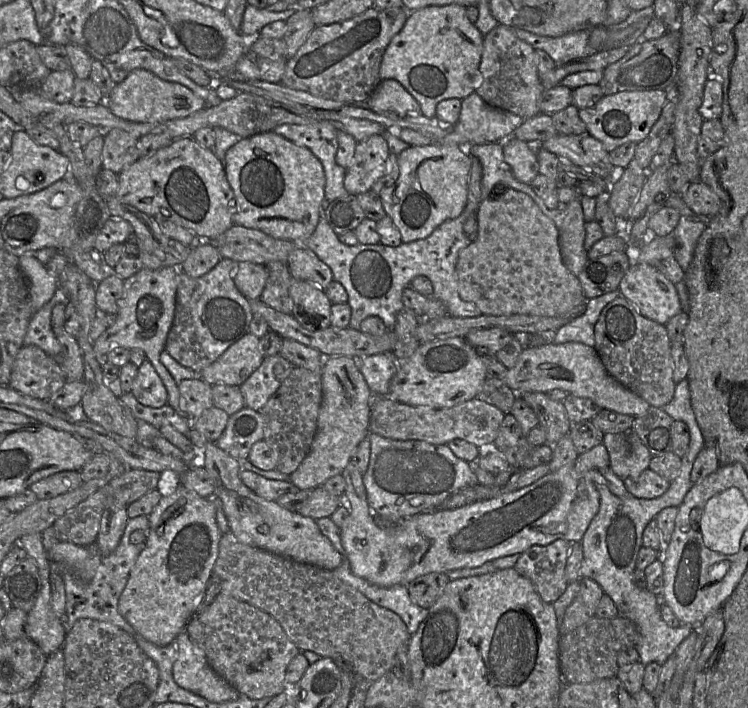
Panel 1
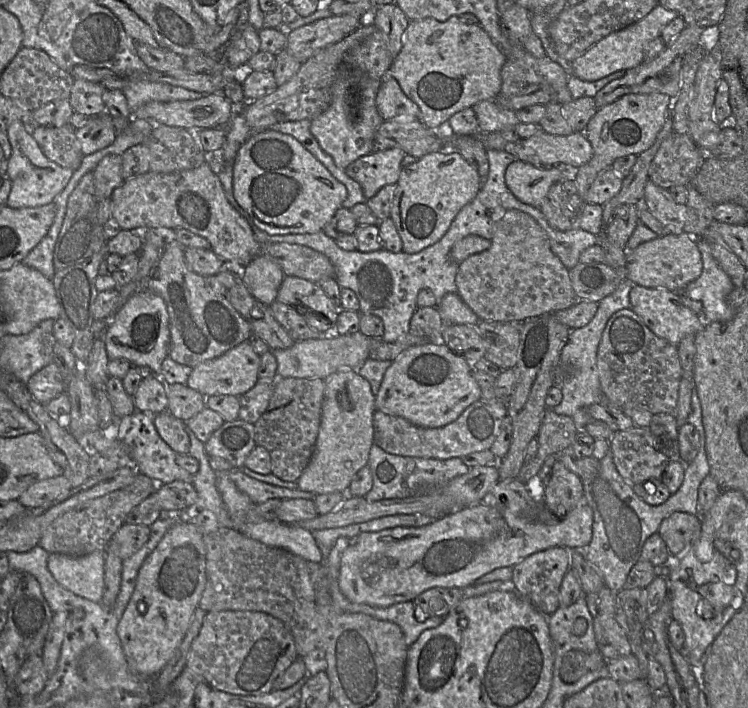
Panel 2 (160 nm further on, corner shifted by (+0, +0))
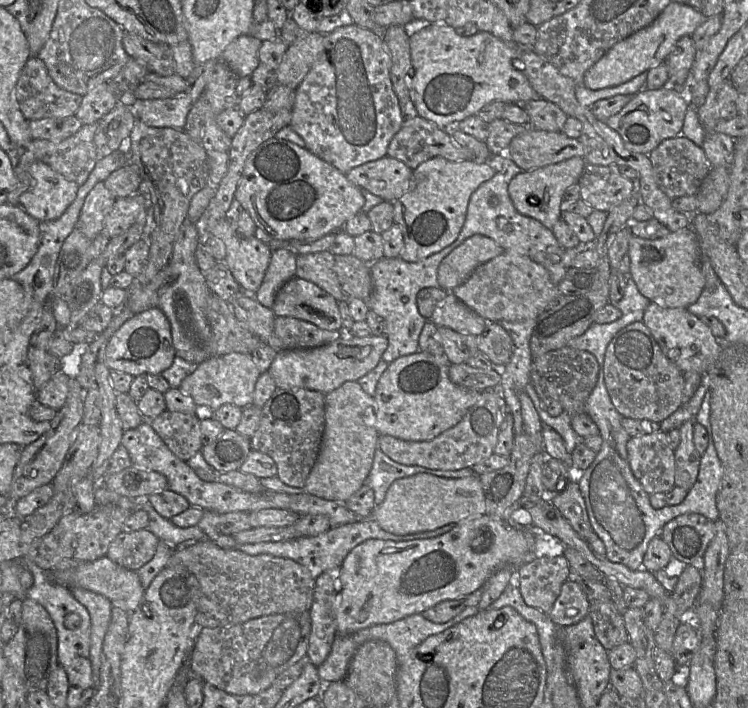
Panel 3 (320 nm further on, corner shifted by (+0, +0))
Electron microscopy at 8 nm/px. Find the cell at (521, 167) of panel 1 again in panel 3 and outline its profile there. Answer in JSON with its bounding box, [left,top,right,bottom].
[508,157,586,230]

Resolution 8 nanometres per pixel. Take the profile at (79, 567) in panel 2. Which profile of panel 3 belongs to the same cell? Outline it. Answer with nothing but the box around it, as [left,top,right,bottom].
[70,588,111,692]

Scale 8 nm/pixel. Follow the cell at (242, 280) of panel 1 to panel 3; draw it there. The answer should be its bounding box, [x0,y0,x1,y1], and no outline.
[254,249,296,308]

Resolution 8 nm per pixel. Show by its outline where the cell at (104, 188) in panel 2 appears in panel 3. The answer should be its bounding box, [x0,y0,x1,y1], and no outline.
[75,182,115,240]

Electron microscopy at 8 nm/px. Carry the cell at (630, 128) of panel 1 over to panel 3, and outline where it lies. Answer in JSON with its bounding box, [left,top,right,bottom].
[605,85,688,155]

